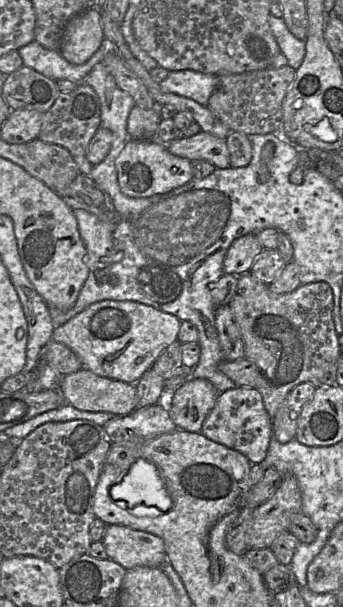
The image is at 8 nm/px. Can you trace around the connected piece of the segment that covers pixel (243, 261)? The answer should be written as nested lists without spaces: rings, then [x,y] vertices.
[[[249,233],[235,239],[223,260],[224,274],[240,276],[249,272],[253,262],[263,250],[256,233]]]

